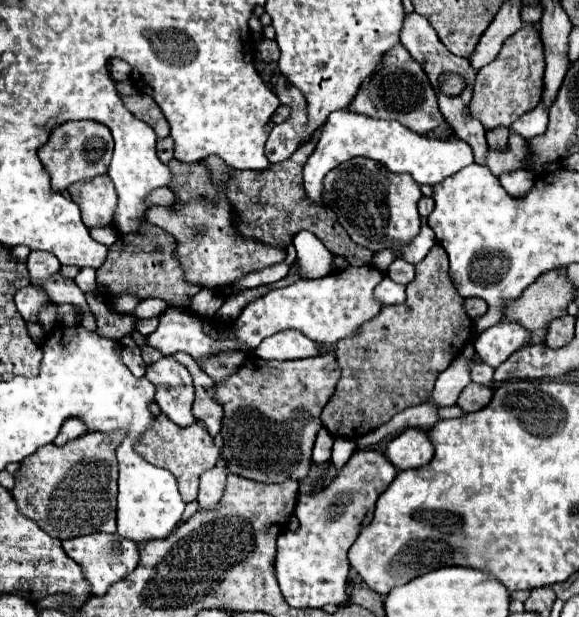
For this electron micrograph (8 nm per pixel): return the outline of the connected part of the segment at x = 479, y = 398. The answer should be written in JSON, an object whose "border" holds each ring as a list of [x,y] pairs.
{"border":[[[470,383],[466,389],[462,389],[460,397],[458,397],[458,407],[464,413],[472,413],[472,411],[480,411],[482,407],[486,407],[492,399],[492,389],[478,385],[478,383]]]}

